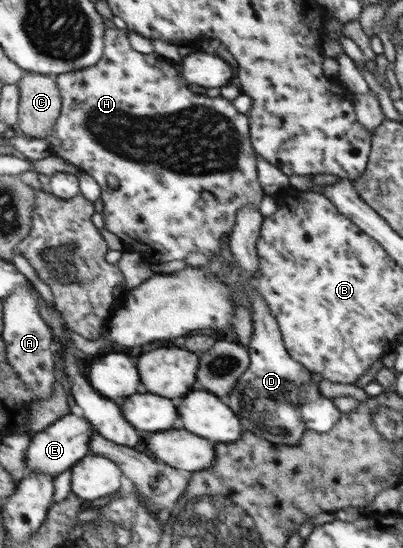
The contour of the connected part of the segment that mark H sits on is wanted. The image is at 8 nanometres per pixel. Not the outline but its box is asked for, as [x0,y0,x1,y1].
[48,28,264,265]

